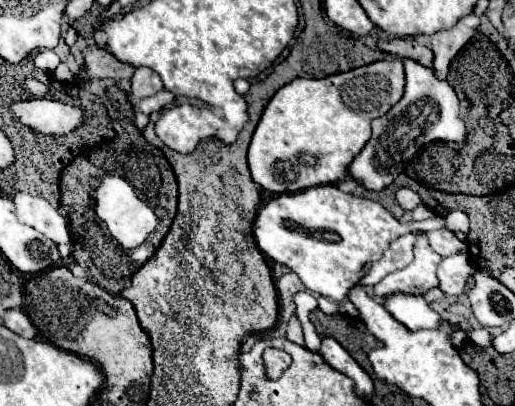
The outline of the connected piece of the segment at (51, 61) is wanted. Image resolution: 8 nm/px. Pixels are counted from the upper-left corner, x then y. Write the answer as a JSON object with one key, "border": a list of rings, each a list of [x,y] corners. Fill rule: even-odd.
{"border":[[[41,51],[37,57],[35,57],[35,65],[43,71],[55,71],[55,67],[61,63],[61,59],[57,57],[55,51]]]}

